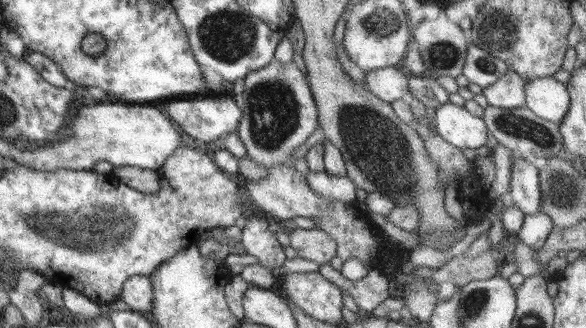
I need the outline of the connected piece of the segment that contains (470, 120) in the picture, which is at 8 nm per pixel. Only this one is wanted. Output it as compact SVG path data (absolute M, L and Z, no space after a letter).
M445 103L435 109L433 124L437 133L456 148L477 150L488 139L488 127L482 117L472 115L464 106Z

